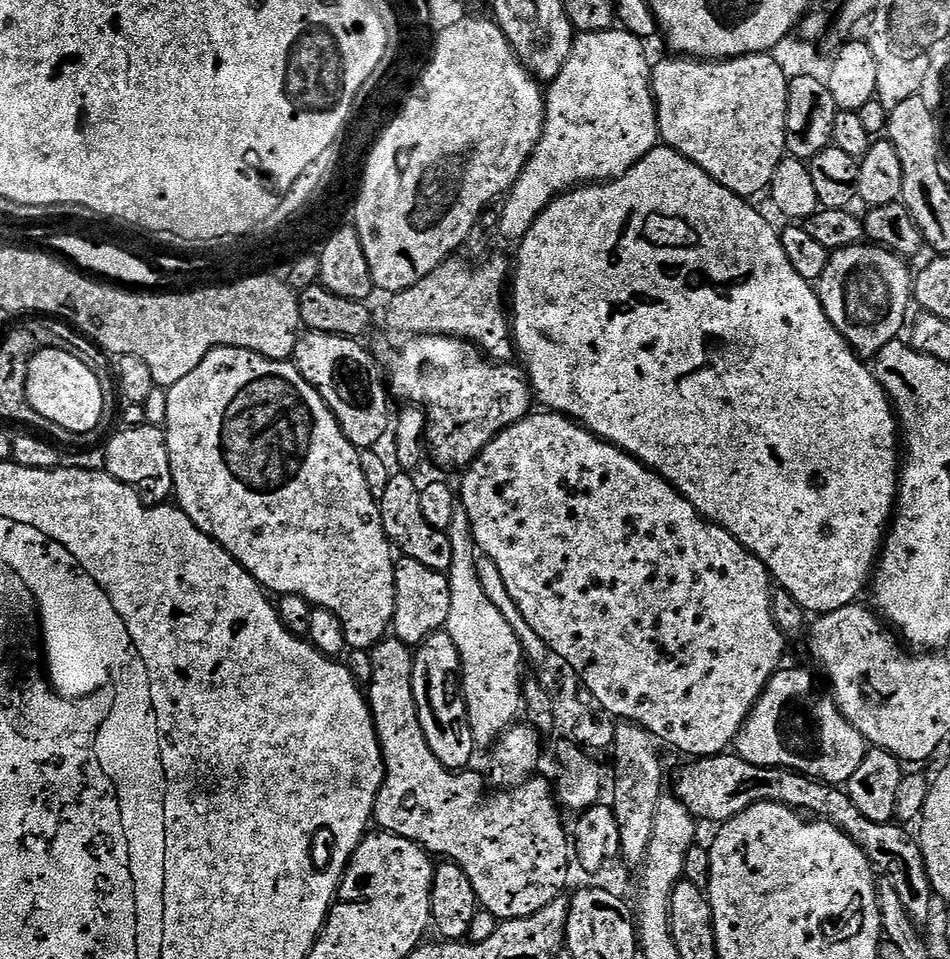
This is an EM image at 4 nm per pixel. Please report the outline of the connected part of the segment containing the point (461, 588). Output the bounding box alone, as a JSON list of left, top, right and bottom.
[444,527,526,749]

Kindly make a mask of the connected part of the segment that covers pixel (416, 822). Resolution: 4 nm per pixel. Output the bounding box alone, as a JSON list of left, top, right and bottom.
[366,638,570,922]

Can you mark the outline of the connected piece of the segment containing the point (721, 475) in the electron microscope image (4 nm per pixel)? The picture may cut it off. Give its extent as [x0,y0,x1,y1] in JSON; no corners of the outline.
[510,146,902,614]

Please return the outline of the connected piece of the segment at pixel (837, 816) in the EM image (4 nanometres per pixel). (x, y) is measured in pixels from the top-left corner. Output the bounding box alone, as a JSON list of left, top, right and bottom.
[674,754,934,922]

